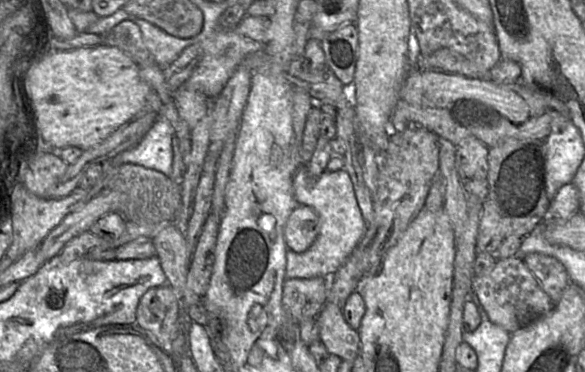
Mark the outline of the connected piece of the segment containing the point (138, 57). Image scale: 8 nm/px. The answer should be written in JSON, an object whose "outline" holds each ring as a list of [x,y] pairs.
{"outline":[[[130,20],[123,21],[101,36],[101,45],[119,48],[138,68],[157,64],[152,53],[144,45],[142,33],[136,23]]]}

